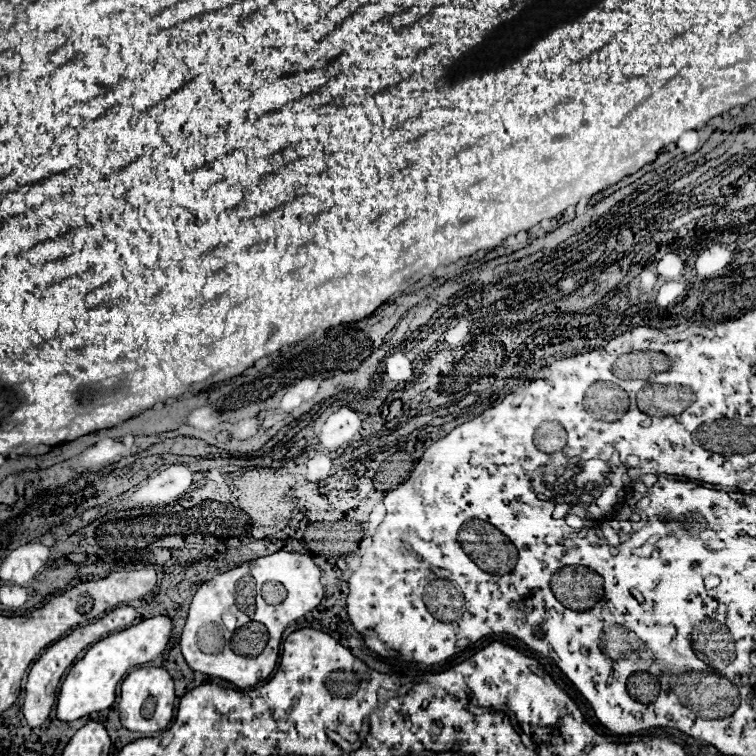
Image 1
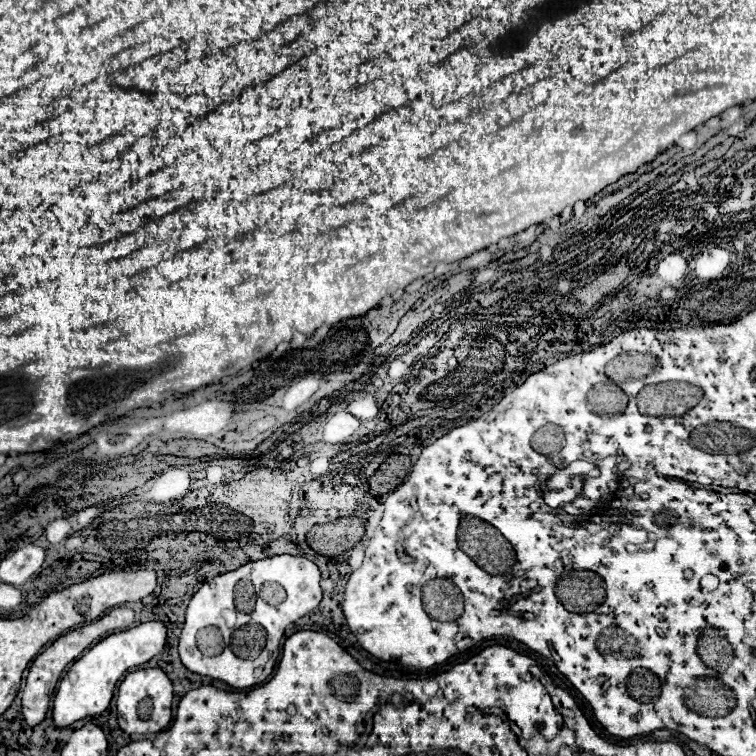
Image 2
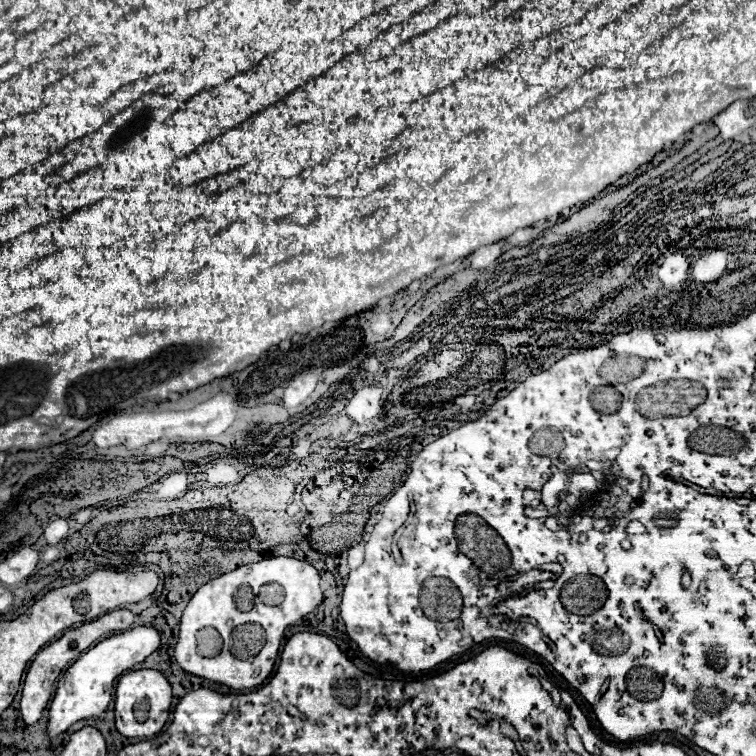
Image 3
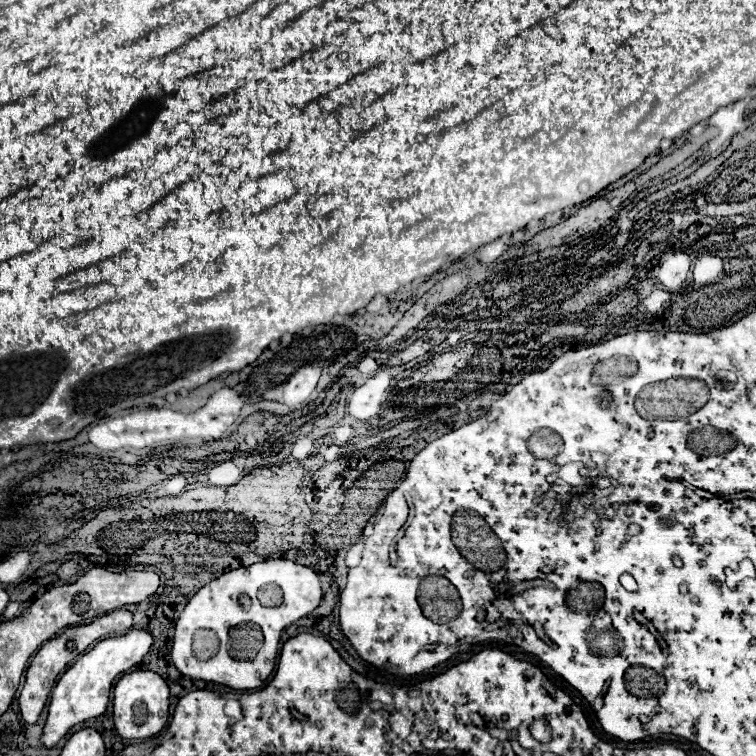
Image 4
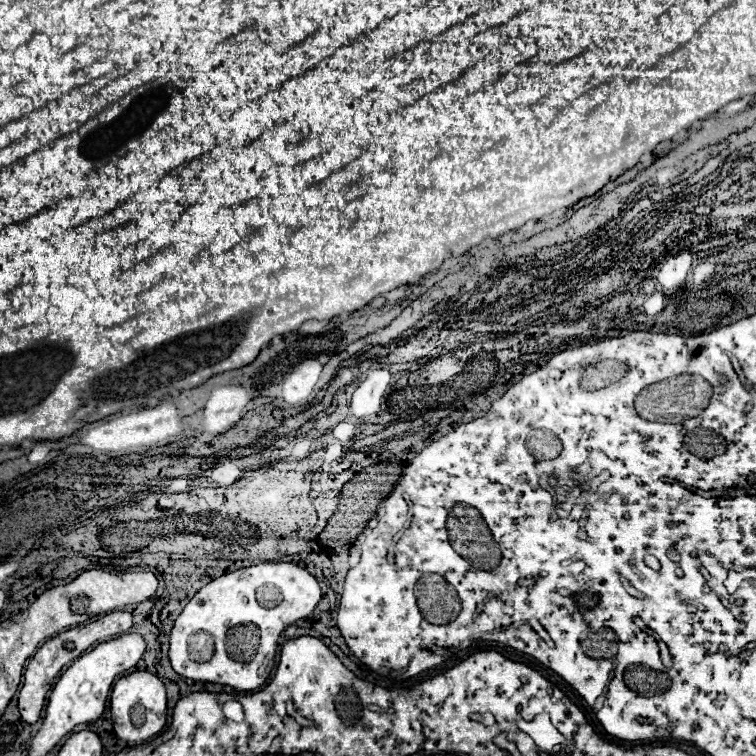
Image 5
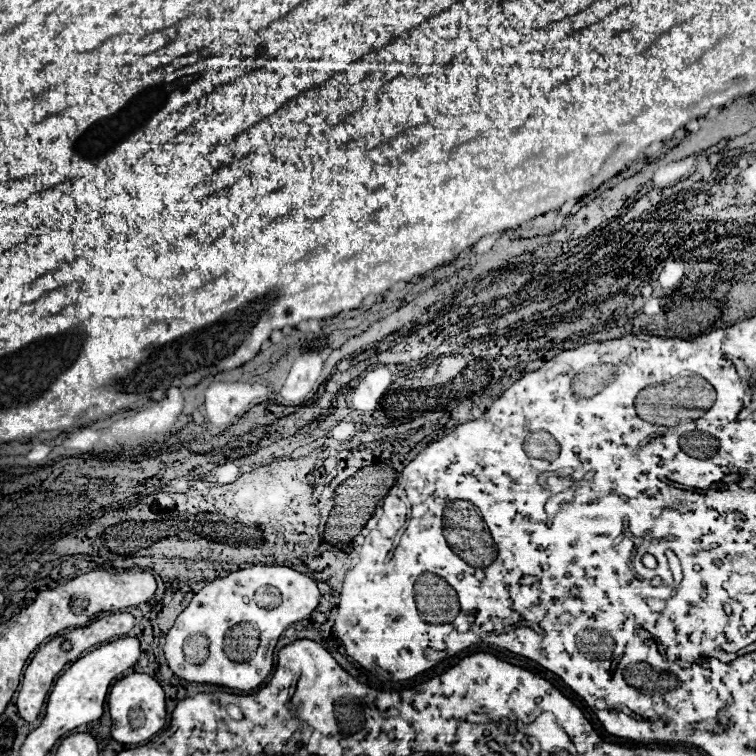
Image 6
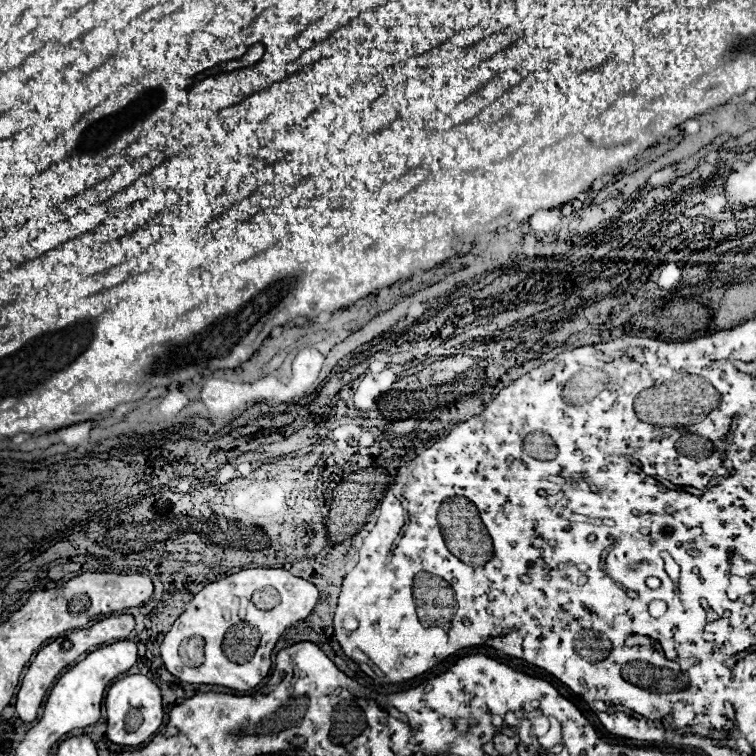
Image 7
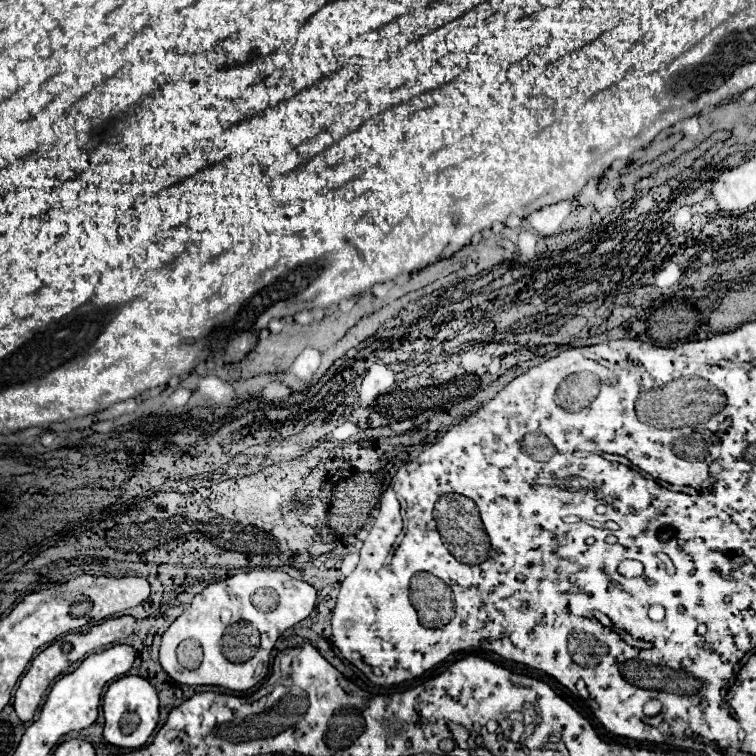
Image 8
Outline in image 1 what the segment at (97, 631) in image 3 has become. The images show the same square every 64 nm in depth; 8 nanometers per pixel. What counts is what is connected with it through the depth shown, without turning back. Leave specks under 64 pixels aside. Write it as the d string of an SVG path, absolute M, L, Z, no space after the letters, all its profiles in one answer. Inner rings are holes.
M130 606L116 608L116 610L112 610L108 616L96 620L94 624L76 628L72 634L60 638L58 642L54 642L54 644L32 664L32 668L30 668L30 672L28 672L28 684L26 684L24 706L22 706L22 712L24 712L24 716L26 716L26 720L28 720L28 724L30 724L32 728L40 728L40 726L48 720L50 710L52 710L52 706L56 704L56 698L58 698L60 678L64 676L66 668L74 664L74 660L78 658L78 654L80 654L86 646L98 642L100 638L104 638L104 636L108 636L108 634L112 634L112 632L116 632L116 630L120 632L120 630L128 628L134 620L136 620L136 610L134 610L134 608L130 608Z

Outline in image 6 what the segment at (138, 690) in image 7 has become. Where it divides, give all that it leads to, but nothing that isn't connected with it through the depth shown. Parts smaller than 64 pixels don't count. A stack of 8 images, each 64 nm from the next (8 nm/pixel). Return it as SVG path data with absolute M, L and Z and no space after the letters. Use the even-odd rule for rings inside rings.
M128 674L118 680L108 694L108 710L112 716L112 738L120 744L138 744L154 736L166 724L164 690L148 674Z

